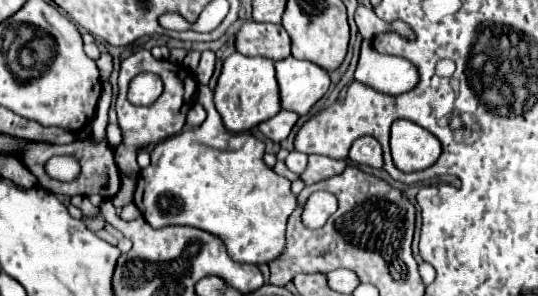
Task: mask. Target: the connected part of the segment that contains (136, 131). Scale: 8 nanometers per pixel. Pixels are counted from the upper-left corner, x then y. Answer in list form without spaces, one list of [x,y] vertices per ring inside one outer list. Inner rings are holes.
[[[138,50],[120,62],[116,112],[118,112],[118,126],[122,130],[122,144],[115,148],[114,155],[116,166],[120,172],[124,172],[126,176],[138,176],[138,172],[140,172],[140,166],[137,163],[138,150],[148,144],[158,144],[182,130],[182,126],[186,122],[186,112],[194,104],[196,88],[198,88],[196,78],[188,68],[184,68],[182,64],[172,64],[168,60],[156,60],[148,50]],[[138,72],[156,72],[164,82],[164,92],[152,106],[132,106],[126,100],[126,84]],[[180,74],[184,74],[184,80]]]

